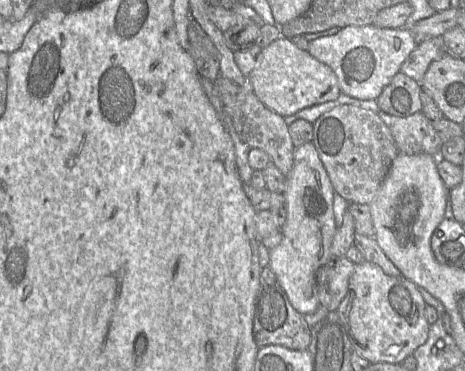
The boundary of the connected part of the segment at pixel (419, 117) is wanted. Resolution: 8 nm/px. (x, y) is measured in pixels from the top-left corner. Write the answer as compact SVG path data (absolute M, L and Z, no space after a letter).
M380 110L378 115L390 129L399 152L408 155L426 153L438 157L443 141L432 121L422 111L399 117Z

